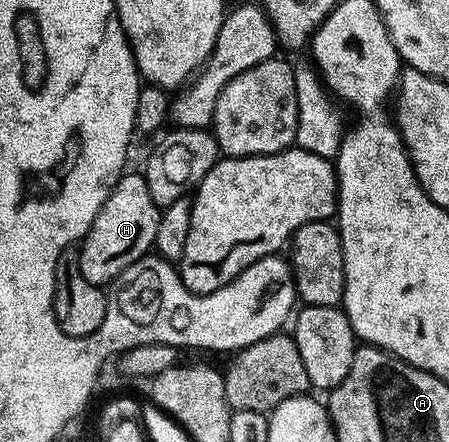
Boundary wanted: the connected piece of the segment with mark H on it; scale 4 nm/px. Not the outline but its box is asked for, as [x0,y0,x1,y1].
[77,171,160,285]

